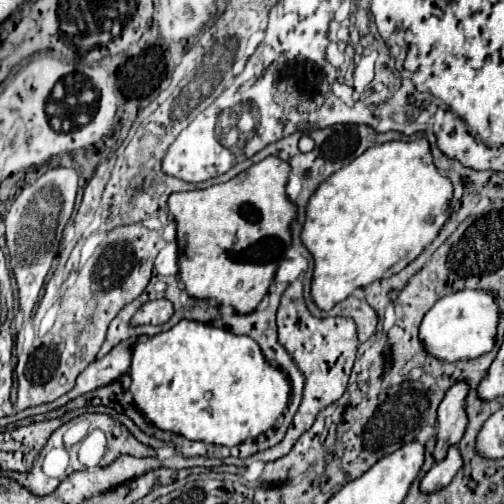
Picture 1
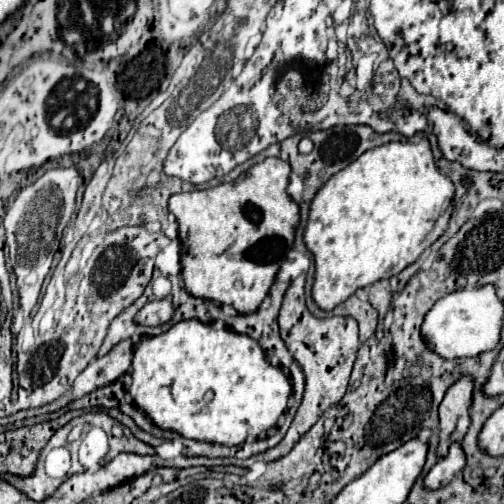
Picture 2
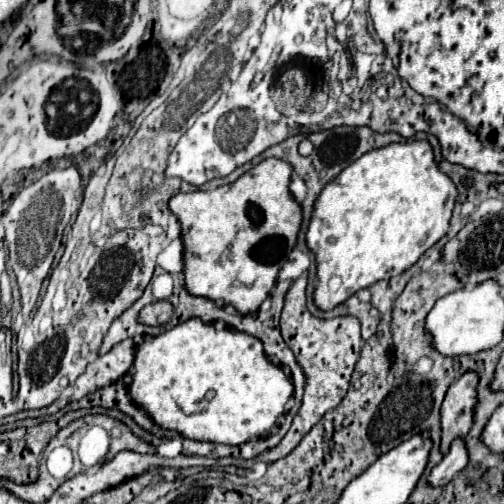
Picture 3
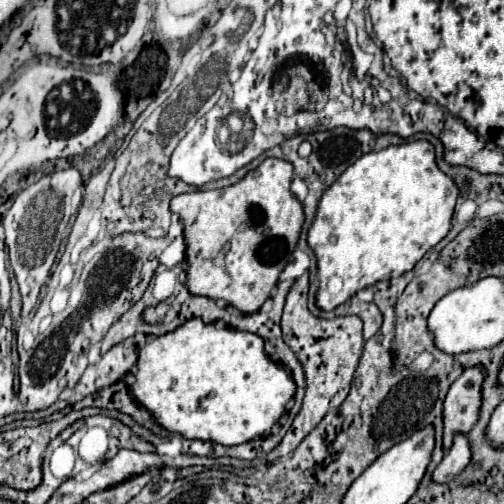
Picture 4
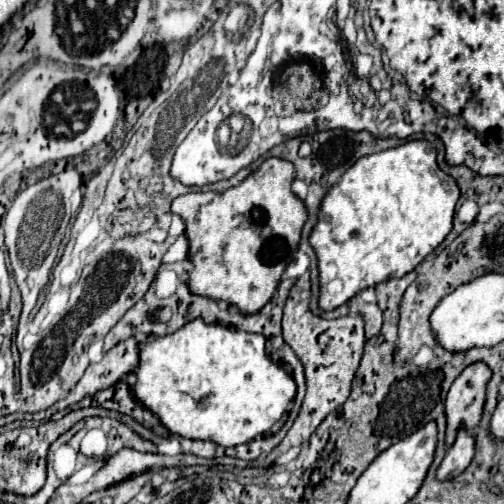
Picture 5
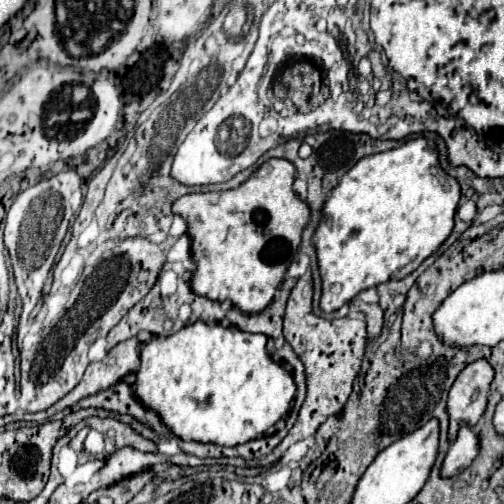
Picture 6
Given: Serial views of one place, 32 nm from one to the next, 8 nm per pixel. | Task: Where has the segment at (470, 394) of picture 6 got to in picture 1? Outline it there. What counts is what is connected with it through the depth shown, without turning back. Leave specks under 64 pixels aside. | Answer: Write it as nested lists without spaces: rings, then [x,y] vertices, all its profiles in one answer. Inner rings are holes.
[[[458,382],[454,384],[444,400],[438,406],[438,434],[436,434],[436,446],[434,446],[434,462],[444,460],[446,450],[452,444],[458,444],[464,430],[466,430],[466,412],[464,412],[464,398],[468,394],[468,384]]]

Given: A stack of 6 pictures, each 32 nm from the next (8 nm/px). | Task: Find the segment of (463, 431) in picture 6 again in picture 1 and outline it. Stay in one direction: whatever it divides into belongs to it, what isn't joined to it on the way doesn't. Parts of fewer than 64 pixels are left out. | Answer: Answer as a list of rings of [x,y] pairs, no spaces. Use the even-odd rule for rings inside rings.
[[[452,446],[446,454],[446,458],[442,462],[436,462],[430,472],[420,480],[420,492],[424,494],[432,494],[438,492],[440,488],[448,486],[452,482],[452,478],[456,476],[456,472],[462,468],[462,456],[458,452],[456,446]]]

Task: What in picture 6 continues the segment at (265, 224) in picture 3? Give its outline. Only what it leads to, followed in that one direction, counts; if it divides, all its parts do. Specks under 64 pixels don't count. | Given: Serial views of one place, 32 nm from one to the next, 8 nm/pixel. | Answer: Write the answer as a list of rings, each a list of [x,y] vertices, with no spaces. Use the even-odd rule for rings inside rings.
[[[270,158],[266,160],[246,182],[226,192],[194,192],[178,198],[172,204],[172,212],[180,214],[188,222],[188,236],[192,242],[192,260],[196,270],[190,278],[194,294],[210,300],[230,300],[246,314],[262,312],[274,298],[284,272],[296,260],[302,230],[310,220],[310,208],[292,190],[296,168],[288,160]]]

